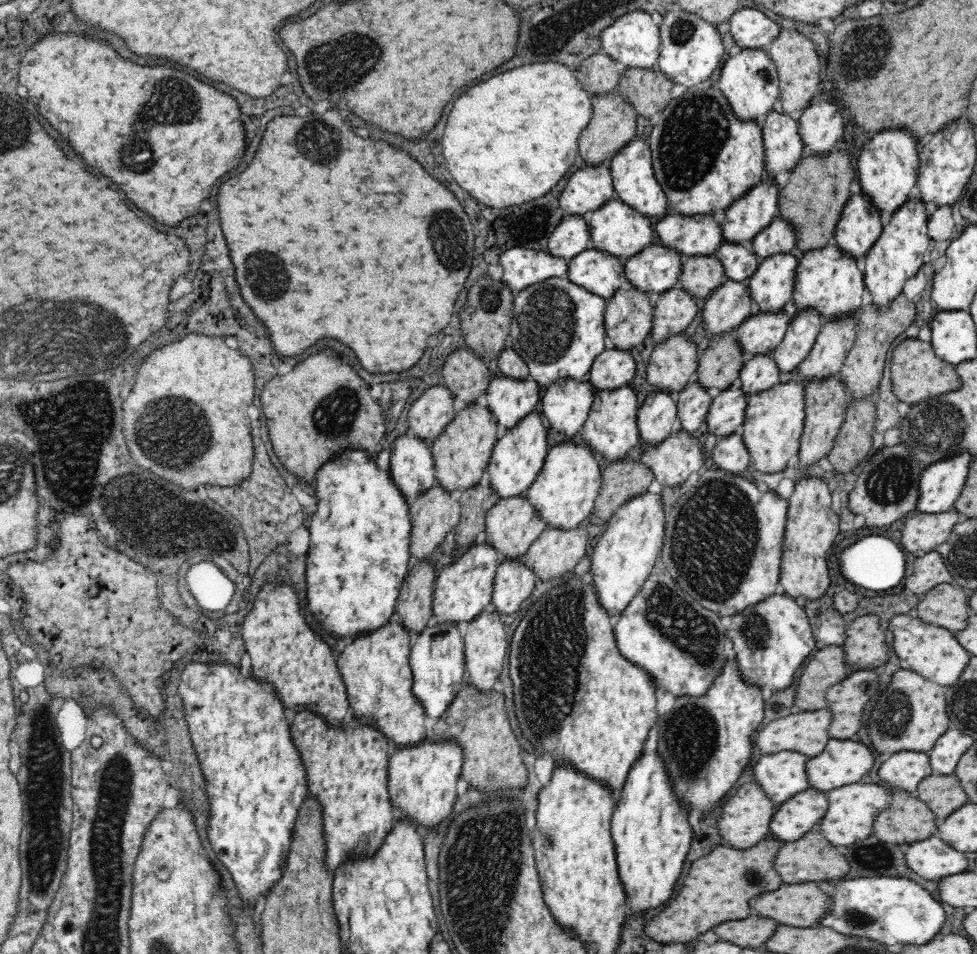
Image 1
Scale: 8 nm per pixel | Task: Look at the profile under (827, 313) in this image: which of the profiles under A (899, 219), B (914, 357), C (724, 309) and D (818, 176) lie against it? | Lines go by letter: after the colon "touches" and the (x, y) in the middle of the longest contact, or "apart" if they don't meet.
A: touches (863, 283)
B: apart
C: apart
D: touches (816, 249)

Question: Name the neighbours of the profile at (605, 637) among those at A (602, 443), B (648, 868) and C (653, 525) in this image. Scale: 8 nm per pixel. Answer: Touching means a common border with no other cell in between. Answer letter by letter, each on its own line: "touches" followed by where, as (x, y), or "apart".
A: apart
B: touches (627, 775)
C: touches (597, 598)

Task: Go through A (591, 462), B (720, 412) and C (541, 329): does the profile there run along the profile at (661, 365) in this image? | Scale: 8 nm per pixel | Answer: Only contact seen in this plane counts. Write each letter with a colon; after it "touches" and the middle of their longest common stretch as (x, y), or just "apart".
A: apart
B: apart
C: apart

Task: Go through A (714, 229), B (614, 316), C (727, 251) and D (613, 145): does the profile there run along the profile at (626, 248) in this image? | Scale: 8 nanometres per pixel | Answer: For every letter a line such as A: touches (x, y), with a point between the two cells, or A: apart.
A: touches (654, 232)
B: apart
C: apart
D: apart

